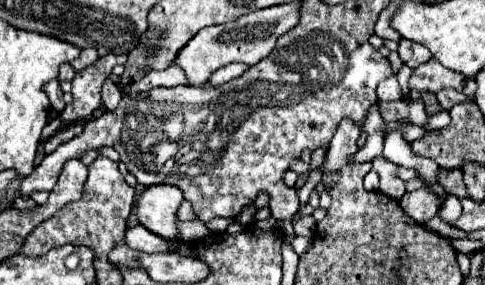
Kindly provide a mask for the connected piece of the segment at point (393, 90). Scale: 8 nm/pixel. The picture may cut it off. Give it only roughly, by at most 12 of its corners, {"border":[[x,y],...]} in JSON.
{"border":[[396,77],[376,89],[378,101],[400,101],[402,91]]}

